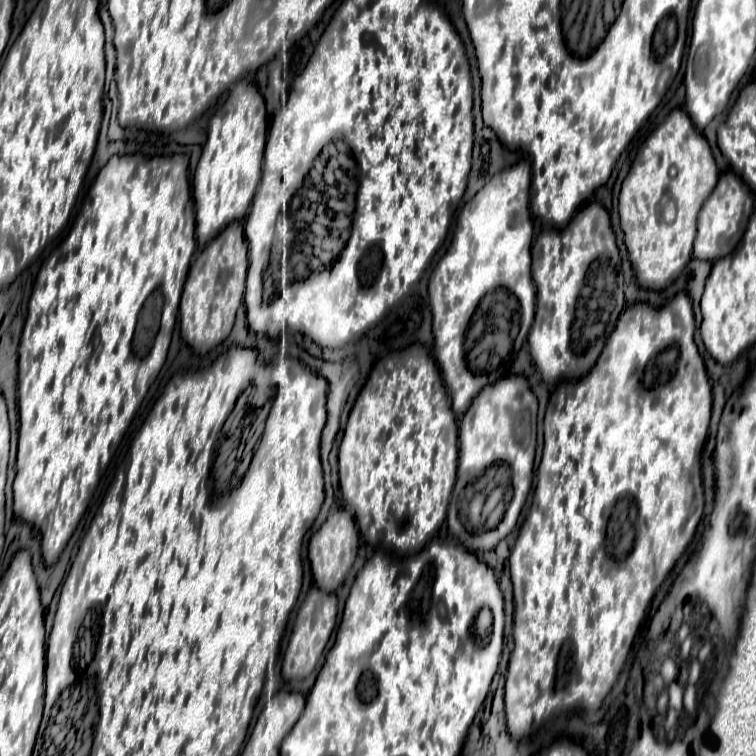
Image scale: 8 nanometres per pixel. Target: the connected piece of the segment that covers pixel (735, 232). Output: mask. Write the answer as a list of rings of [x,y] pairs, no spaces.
[[[724,172],[718,178],[716,190],[712,190],[712,194],[704,200],[704,206],[700,210],[698,232],[696,232],[696,242],[694,242],[694,256],[700,260],[714,262],[730,254],[740,242],[752,210],[754,210],[754,192],[748,190],[748,186],[744,186],[744,182],[740,182],[736,174]]]

